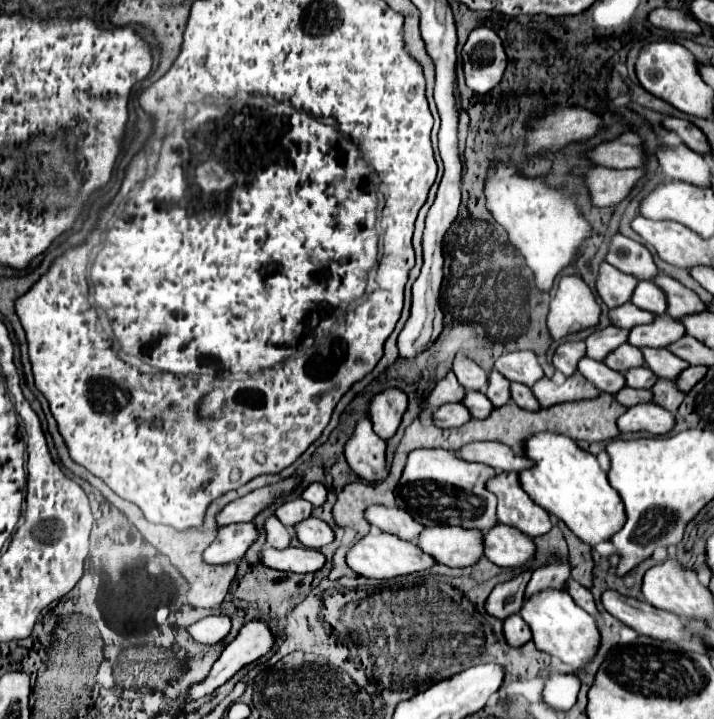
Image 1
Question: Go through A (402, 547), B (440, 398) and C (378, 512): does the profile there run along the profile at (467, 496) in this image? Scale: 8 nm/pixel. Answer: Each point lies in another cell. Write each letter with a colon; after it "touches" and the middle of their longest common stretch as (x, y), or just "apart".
A: apart
B: apart
C: touches (410, 515)

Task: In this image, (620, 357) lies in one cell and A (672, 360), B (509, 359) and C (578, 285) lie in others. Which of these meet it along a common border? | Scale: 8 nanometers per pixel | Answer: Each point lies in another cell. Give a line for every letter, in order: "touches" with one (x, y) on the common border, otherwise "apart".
A: touches (643, 356)
B: apart
C: apart

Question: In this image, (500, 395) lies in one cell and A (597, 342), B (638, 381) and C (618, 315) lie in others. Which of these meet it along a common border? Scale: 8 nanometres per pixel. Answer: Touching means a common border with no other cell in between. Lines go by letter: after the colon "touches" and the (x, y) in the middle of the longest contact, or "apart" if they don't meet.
A: apart
B: apart
C: apart

